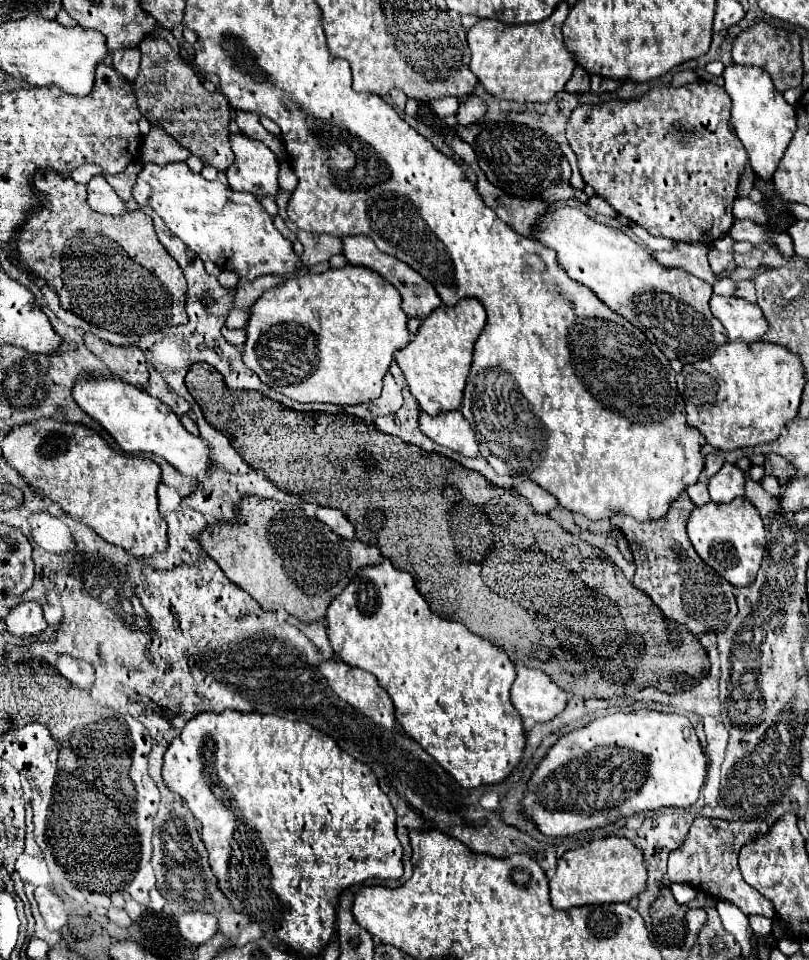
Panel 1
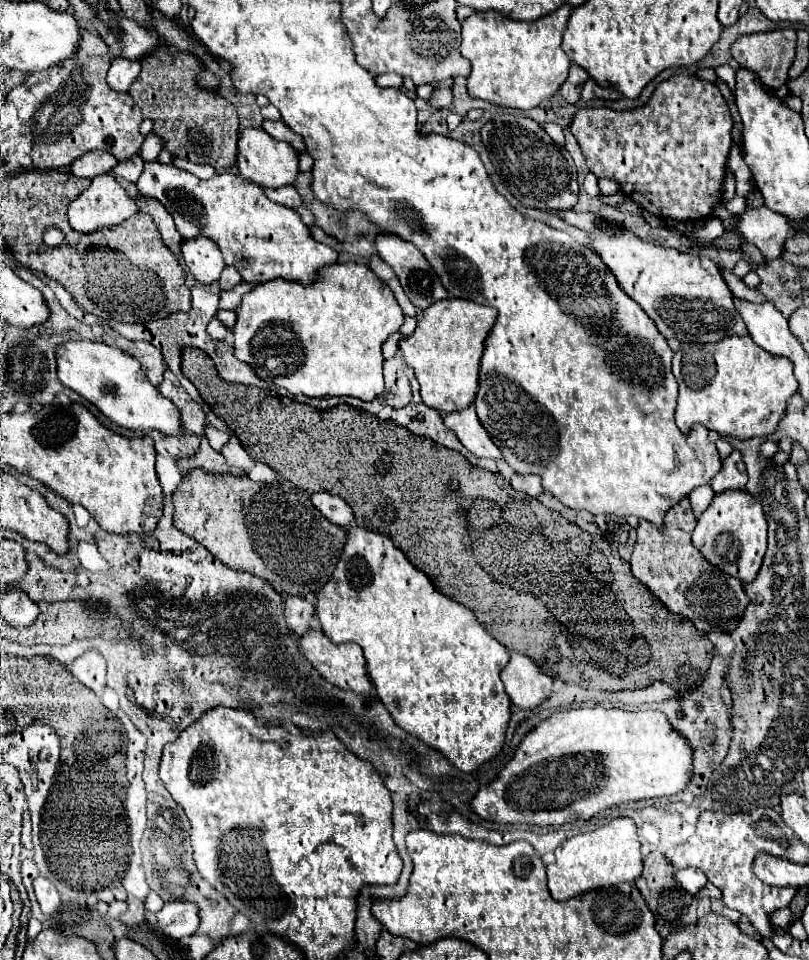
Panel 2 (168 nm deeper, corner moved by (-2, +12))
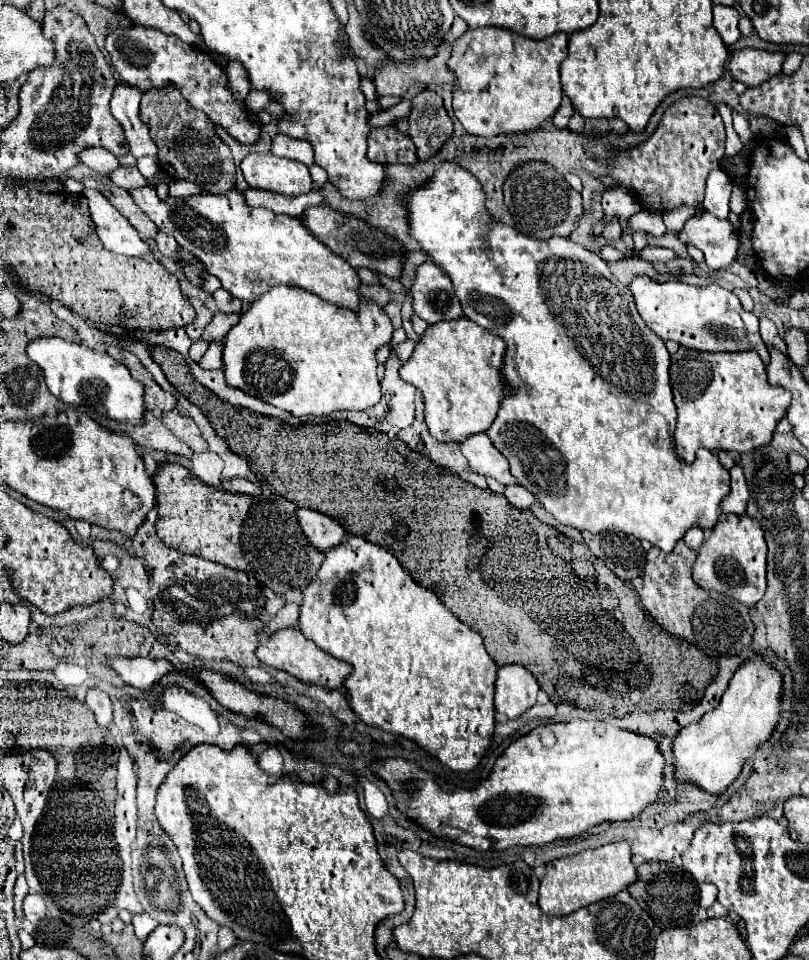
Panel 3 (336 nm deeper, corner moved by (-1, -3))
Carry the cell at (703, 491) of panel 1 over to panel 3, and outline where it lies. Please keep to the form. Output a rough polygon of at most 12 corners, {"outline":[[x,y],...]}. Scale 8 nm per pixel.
{"outline":[[688,528],[684,542],[692,550],[698,550],[704,540],[702,528]]}

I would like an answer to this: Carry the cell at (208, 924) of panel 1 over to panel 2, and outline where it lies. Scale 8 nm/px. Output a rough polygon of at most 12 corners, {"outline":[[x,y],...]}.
{"outline":[[165,903],[153,933],[183,939],[197,931],[195,905]]}

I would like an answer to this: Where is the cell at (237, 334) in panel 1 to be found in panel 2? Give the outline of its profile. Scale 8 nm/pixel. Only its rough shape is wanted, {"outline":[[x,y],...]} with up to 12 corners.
{"outline":[[213,319],[207,325],[211,339],[221,341],[229,333],[219,321]]}

